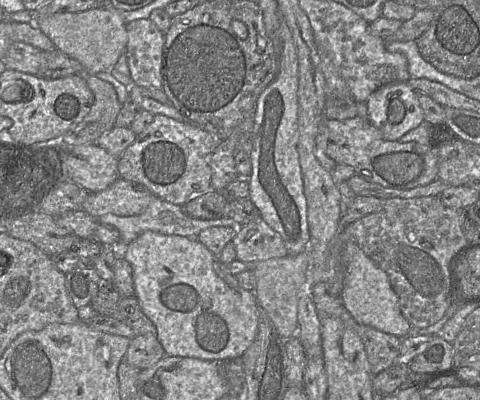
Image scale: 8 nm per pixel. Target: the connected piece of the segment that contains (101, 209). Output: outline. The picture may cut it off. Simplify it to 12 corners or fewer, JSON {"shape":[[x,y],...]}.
{"shape":[[119,177],[89,193],[82,210],[139,215],[153,196],[144,185]]}

